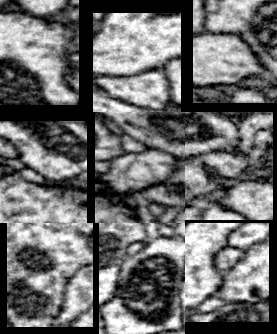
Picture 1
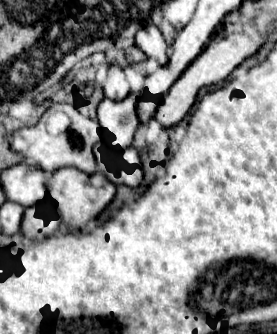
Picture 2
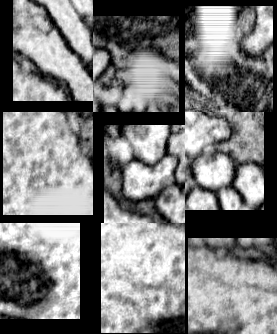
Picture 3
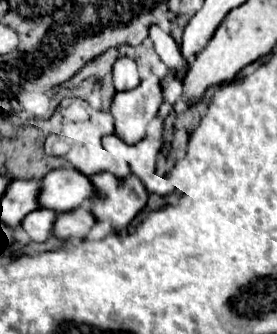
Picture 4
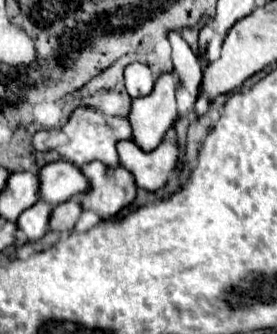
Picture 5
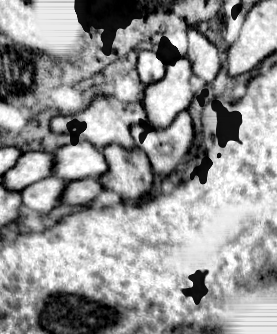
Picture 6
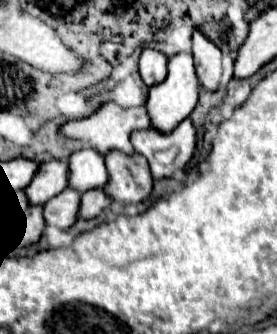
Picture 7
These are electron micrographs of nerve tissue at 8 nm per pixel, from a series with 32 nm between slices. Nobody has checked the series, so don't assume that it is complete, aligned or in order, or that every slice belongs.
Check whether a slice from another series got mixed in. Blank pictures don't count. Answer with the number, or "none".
1

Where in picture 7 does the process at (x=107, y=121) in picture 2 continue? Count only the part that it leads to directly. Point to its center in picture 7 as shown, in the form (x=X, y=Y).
(x=168, y=104)

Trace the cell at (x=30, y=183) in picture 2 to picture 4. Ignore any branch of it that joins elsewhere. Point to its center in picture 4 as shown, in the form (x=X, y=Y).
(x=63, y=190)

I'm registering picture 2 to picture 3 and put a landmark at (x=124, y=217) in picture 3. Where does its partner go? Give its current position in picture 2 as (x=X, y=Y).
(x=145, y=205)

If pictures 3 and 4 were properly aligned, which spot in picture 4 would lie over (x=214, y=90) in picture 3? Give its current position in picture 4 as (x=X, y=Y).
(x=45, y=76)

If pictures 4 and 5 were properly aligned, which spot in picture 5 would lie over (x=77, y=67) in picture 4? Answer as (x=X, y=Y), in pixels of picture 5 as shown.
(x=88, y=74)

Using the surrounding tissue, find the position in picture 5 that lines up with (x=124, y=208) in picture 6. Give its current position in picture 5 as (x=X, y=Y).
(x=105, y=227)

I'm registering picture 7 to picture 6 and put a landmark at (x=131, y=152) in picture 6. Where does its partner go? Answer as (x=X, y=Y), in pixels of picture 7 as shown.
(x=130, y=159)

